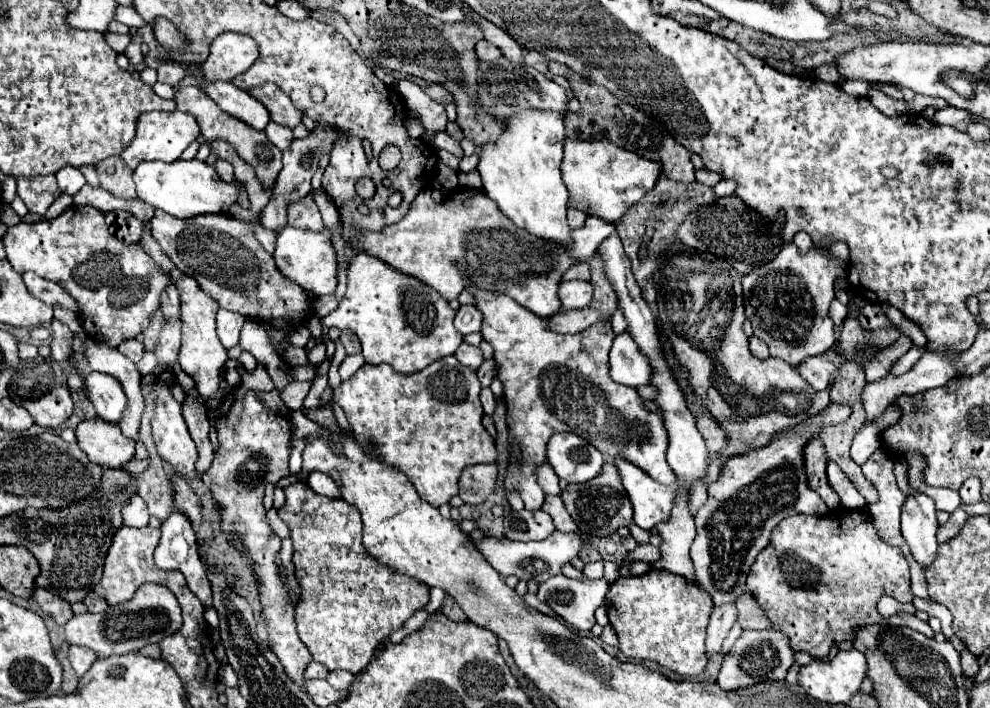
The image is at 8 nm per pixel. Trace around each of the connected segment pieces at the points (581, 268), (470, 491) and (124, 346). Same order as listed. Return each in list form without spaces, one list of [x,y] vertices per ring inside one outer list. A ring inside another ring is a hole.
[[[580,262],[572,266],[567,272],[562,276],[562,281],[569,280],[583,280],[590,281],[590,266],[587,262]]]
[[[478,464],[466,466],[460,474],[460,492],[458,496],[466,504],[482,504],[494,490],[496,482],[496,464]]]
[[[134,338],[134,340],[122,342],[122,344],[118,346],[118,350],[120,350],[126,358],[130,358],[132,362],[138,362],[138,360],[142,358],[142,354],[144,354],[144,344],[142,344],[138,338]]]

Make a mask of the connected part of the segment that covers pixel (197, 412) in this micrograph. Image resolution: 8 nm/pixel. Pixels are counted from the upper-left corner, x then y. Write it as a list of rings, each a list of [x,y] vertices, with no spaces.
[[[186,396],[184,404],[182,404],[182,414],[184,414],[190,436],[196,442],[196,448],[200,454],[198,462],[196,462],[196,470],[198,470],[198,474],[202,474],[210,468],[210,462],[214,460],[214,450],[212,450],[210,438],[208,438],[210,420],[206,414],[206,406],[202,402],[198,402],[194,396]]]

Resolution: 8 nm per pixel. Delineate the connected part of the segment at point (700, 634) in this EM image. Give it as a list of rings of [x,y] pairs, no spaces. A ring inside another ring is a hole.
[[[652,568],[642,576],[618,578],[610,584],[604,606],[620,640],[618,648],[624,656],[658,662],[686,678],[702,674],[706,666],[704,638],[712,614],[712,602],[708,594],[698,590],[698,584],[690,584],[666,570]]]

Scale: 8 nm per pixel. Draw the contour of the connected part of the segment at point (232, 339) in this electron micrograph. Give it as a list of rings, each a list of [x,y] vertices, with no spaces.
[[[218,310],[216,322],[218,322],[218,336],[220,336],[222,346],[226,350],[234,348],[238,344],[238,334],[240,334],[240,328],[246,322],[246,318],[242,318],[242,314],[234,314],[230,310]]]

